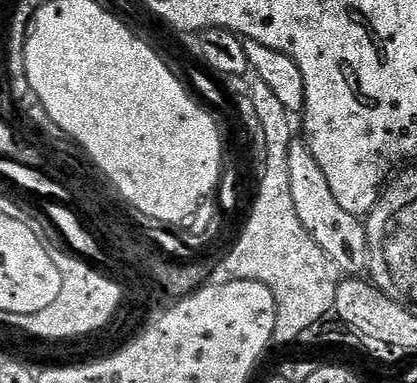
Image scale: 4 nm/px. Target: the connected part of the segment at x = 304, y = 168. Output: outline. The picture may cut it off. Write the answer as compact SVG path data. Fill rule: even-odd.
M293 142L289 146L289 190L293 193L293 207L297 210L297 218L301 218L301 226L305 226L313 242L325 250L340 273L362 273L367 267L367 229L364 221L349 214L349 210L343 209L337 198L333 198L333 190L329 190L329 182L306 142Z

